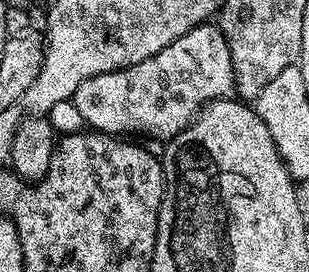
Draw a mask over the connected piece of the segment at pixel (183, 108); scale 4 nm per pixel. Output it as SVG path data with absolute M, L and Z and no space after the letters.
M207 22L183 33L183 37L171 41L167 49L155 53L155 57L147 57L147 61L139 61L139 65L87 77L87 81L83 81L79 89L75 89L72 101L75 109L79 109L82 124L89 126L90 123L94 132L117 137L122 134L120 131L146 131L153 139L168 141L174 139L206 103L213 99L228 99L234 91L227 41L220 26Z

